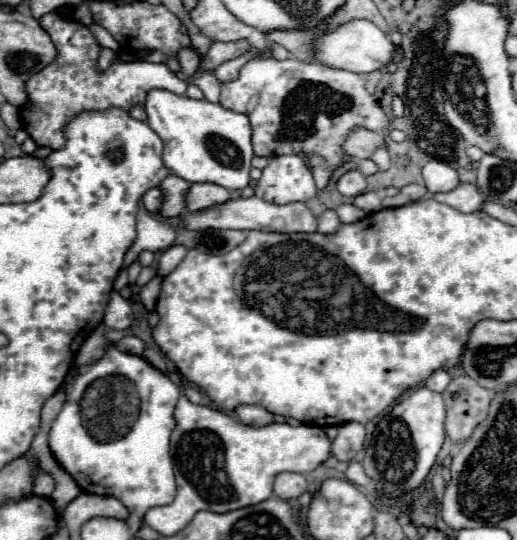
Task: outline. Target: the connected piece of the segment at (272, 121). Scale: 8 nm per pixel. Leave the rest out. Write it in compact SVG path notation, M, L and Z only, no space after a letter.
M262 58L250 60L242 66L238 80L222 84L222 106L234 112L242 112L250 118L254 130L254 154L256 156L278 156L278 154L300 154L300 152L314 152L328 160L332 168L344 162L342 142L346 134L354 126L364 126L370 130L388 128L388 114L380 106L376 96L370 96L364 88L364 76L336 70L324 64L306 64L300 60L276 60L276 58Z

